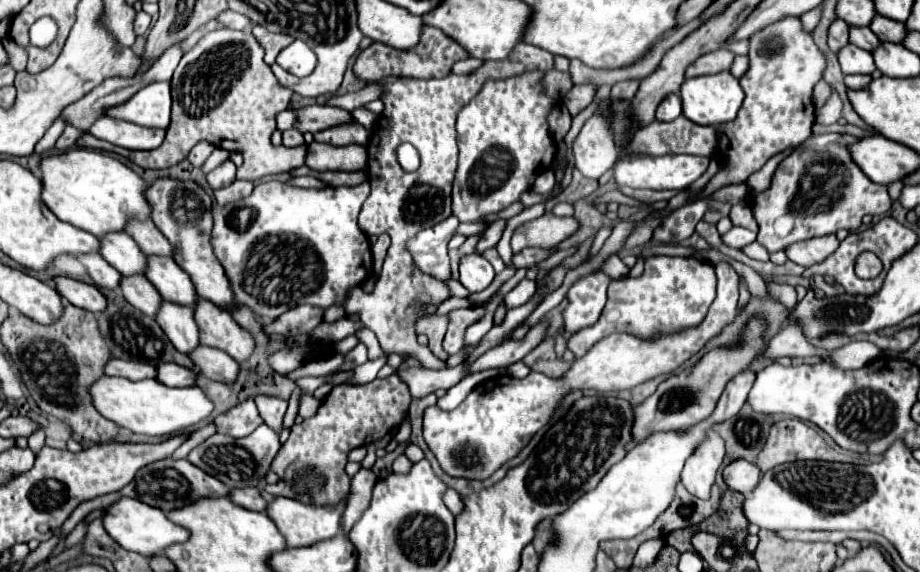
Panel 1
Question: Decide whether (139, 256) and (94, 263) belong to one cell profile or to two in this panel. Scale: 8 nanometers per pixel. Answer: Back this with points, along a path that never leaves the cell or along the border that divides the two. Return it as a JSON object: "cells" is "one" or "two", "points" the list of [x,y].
{"cells":"two","points":[[99,252],[101,257],[106,259],[109,265],[117,269],[122,276]]}

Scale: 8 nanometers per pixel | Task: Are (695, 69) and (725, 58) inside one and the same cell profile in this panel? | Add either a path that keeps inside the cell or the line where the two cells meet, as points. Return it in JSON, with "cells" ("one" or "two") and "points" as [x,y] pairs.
{"cells":"one","points":[[710,68]]}

